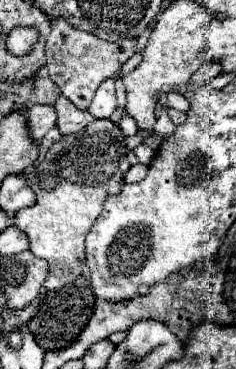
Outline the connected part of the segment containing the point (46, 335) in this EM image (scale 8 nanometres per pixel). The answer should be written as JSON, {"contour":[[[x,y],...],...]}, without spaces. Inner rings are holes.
{"contour":[[[78,277],[76,283],[62,287],[60,291],[46,293],[46,297],[40,303],[38,313],[28,321],[28,327],[34,333],[38,345],[42,349],[46,349],[46,351],[66,347],[76,337],[76,333],[82,331],[84,323],[88,321],[88,315],[92,315],[94,301],[96,299],[94,299],[94,295],[90,291],[90,285],[82,277]]]}

